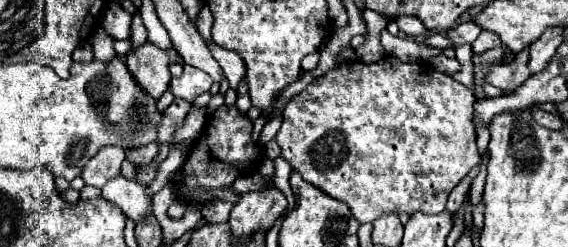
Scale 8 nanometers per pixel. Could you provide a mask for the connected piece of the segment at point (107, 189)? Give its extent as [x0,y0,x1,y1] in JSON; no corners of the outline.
[102,175,152,223]

